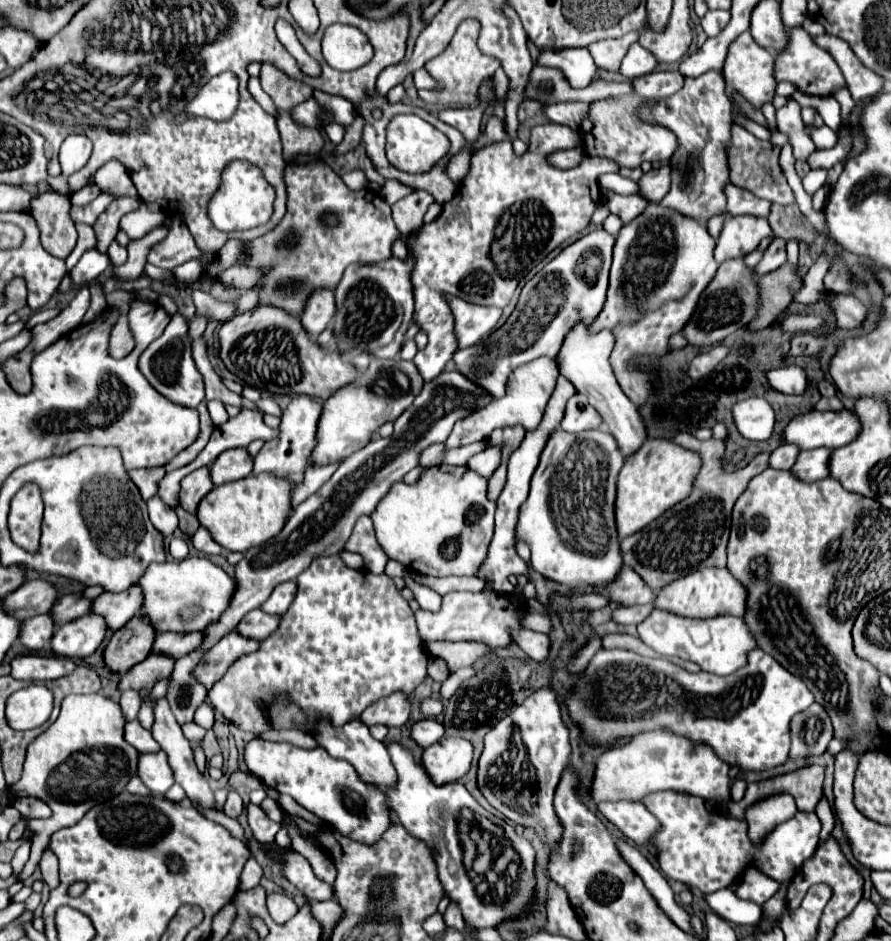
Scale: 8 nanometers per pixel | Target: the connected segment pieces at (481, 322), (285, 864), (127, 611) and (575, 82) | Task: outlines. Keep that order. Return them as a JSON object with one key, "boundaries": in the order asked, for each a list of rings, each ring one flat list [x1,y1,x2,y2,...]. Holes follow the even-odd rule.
{"boundaries":[[[444,295,444,299,448,299,448,307,454,315,454,333,460,349,476,345,480,339,490,335,502,315,502,309,498,307,472,305,452,295]],[[262,843,262,851,272,861,280,863,280,869,282,869,282,875,286,877,286,881,290,881,296,889,300,889,308,899,316,899,316,901,334,899,332,885,322,883,300,853,294,853,292,849,286,853,276,843],[278,851,280,851,280,855,278,855]],[[132,585,122,593,102,593,96,599,92,599,90,613,104,617,104,621,108,623,108,633,114,633,136,615,140,605,142,591,138,585]],[[570,47,560,51,544,49,538,53,538,65,560,69,574,89,588,87,598,75,598,67,592,61,590,51,586,51,584,47]]]}

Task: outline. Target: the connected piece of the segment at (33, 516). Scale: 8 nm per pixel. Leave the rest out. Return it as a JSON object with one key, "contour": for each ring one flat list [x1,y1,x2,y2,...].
{"contour":[[24,485,10,505,10,535,16,545,28,553,36,553,40,547,40,523,42,523,42,493,38,485]]}

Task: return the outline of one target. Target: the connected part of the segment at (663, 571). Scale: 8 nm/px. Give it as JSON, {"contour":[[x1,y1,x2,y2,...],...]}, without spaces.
{"contour":[[678,433,674,437,674,443,698,453,702,459,700,473,692,481,692,493,684,501,676,503,672,509,662,513,660,519,620,541,624,565,632,567,646,581,646,585,656,591,700,567,726,567,726,543,730,535,732,507,748,487,750,479,768,469,768,453,760,453,746,467,736,469,734,473,726,473,722,469,722,441,698,441,690,433]]}

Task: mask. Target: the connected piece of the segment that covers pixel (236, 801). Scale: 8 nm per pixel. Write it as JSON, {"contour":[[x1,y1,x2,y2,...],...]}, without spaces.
{"contour":[[230,789,230,793,228,793,228,799,226,799,226,803,224,803,224,813,228,815,228,817,238,817,240,813,242,813,242,799,240,799,240,795,234,791,234,789]]}

